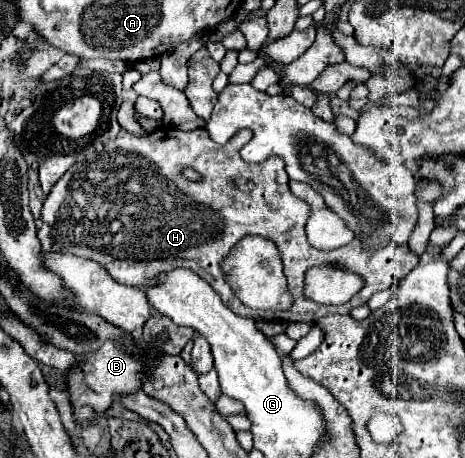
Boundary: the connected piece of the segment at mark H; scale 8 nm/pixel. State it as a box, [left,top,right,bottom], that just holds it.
[38,126,418,324]

